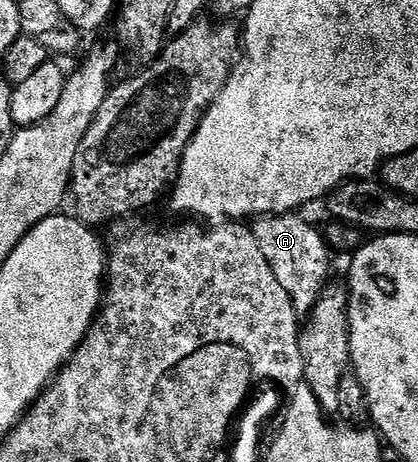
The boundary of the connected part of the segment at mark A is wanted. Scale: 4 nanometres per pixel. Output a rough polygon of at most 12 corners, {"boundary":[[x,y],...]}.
{"boundary":[[295,212],[251,227],[307,316],[328,283],[324,238]]}

